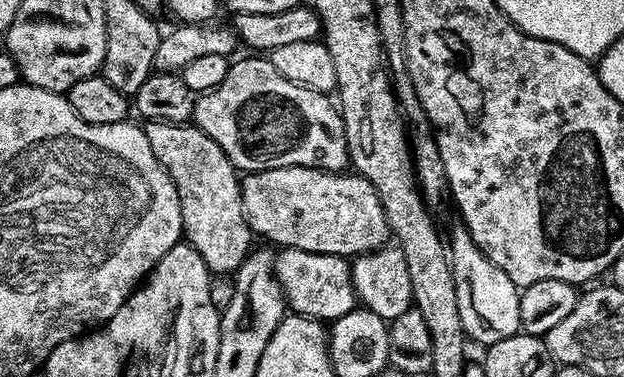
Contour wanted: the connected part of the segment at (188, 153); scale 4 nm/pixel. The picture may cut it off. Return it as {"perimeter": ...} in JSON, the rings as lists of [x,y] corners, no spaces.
{"perimeter":[[[149,123],[143,124],[146,137],[150,141],[150,149],[154,149],[154,157],[166,169],[166,173],[174,181],[174,189],[178,193],[182,225],[184,226],[183,238],[194,249],[198,249],[198,257],[206,261],[209,272],[216,277],[231,276],[242,265],[242,261],[253,250],[254,232],[248,226],[242,205],[240,192],[241,176],[235,165],[222,153],[218,141],[214,141],[202,129],[195,125],[181,125],[179,123]]]}

